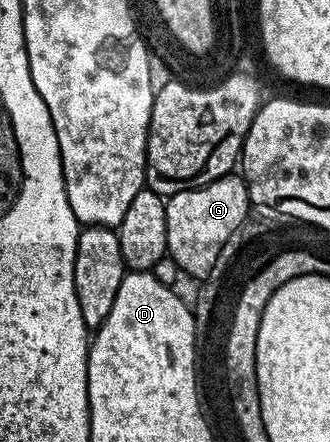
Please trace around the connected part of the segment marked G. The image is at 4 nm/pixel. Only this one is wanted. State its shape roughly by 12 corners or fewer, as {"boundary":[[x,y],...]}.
{"boundary":[[243,175],[166,200],[167,255],[202,278],[250,209]]}

